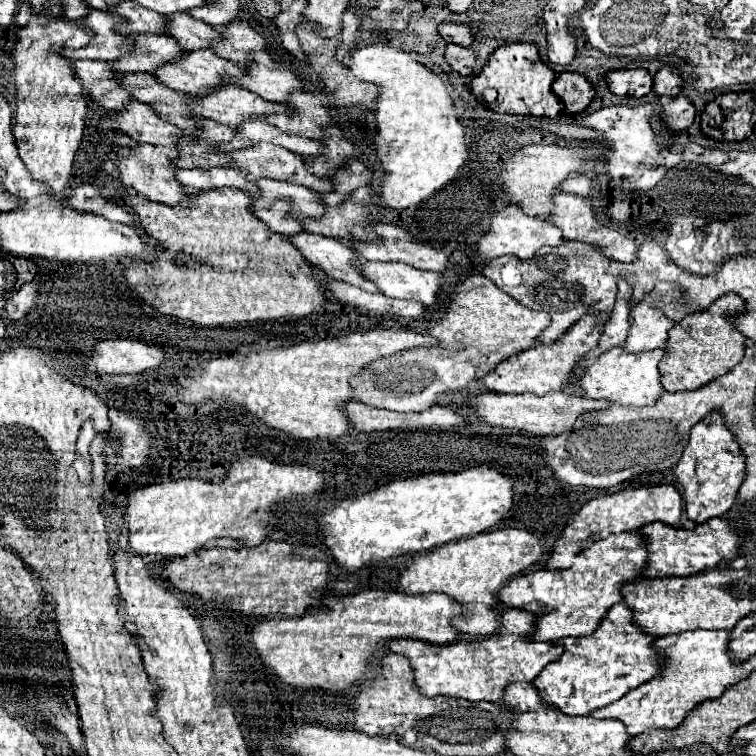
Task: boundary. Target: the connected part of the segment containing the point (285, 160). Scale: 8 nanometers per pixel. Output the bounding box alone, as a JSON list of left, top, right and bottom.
[228,145,336,193]

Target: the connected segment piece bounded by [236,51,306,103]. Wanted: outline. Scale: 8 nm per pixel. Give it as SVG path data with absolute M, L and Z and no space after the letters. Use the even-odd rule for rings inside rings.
M266 51L258 53L256 63L246 65L244 69L248 69L248 77L244 77L244 81L236 81L236 85L254 91L266 101L286 103L294 91L304 91L306 87L302 77L274 61Z

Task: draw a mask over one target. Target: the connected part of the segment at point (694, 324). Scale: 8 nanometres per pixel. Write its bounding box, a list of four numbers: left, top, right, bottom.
[660,293,746,391]

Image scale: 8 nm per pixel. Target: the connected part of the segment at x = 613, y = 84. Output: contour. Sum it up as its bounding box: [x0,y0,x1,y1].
[606,67,652,97]

